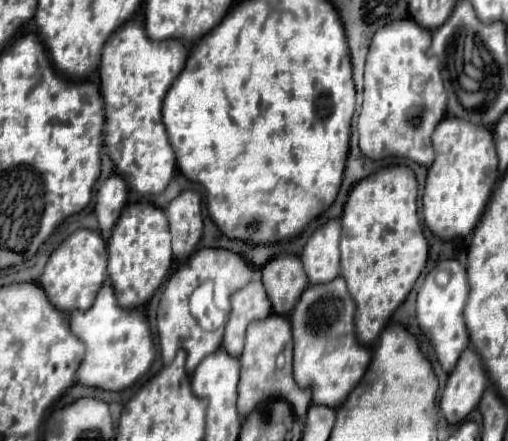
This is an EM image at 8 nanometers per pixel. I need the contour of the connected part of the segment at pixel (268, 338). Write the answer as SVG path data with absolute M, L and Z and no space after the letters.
M270 313L266 319L250 323L246 331L246 347L240 355L240 365L242 365L240 385L238 385L238 413L240 415L248 415L260 403L282 397L294 407L300 421L304 421L306 409L310 405L310 391L302 391L298 383L294 381L290 345L292 345L292 331L290 331L290 321L284 315Z

